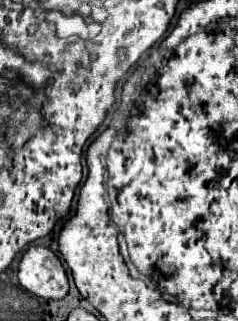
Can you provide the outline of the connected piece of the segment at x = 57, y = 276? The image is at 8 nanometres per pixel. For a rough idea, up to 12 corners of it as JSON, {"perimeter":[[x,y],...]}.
{"perimeter":[[29,246],[19,262],[21,286],[39,298],[69,292],[61,260]]}

